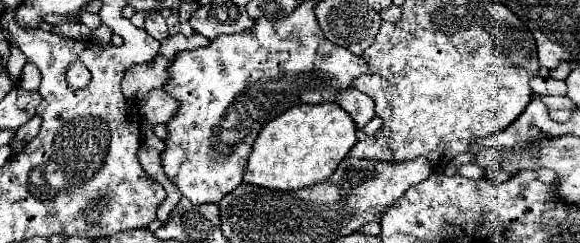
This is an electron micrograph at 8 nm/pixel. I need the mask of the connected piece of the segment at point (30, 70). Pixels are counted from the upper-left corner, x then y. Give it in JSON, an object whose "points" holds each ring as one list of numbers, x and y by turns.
{"points":[[25,64,23,74,21,74,21,78,19,78,19,86,21,86,23,90,37,90,37,88,39,88,39,82,41,82,41,74,39,74,37,66]]}

